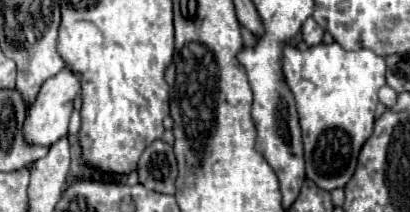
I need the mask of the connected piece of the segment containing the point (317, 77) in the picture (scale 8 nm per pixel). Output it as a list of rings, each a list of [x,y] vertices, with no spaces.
[[[321,43],[307,51],[285,47],[283,71],[297,101],[307,179],[325,191],[345,187],[363,143],[373,133],[377,91],[385,85],[385,59],[369,49],[345,51],[339,43]]]

